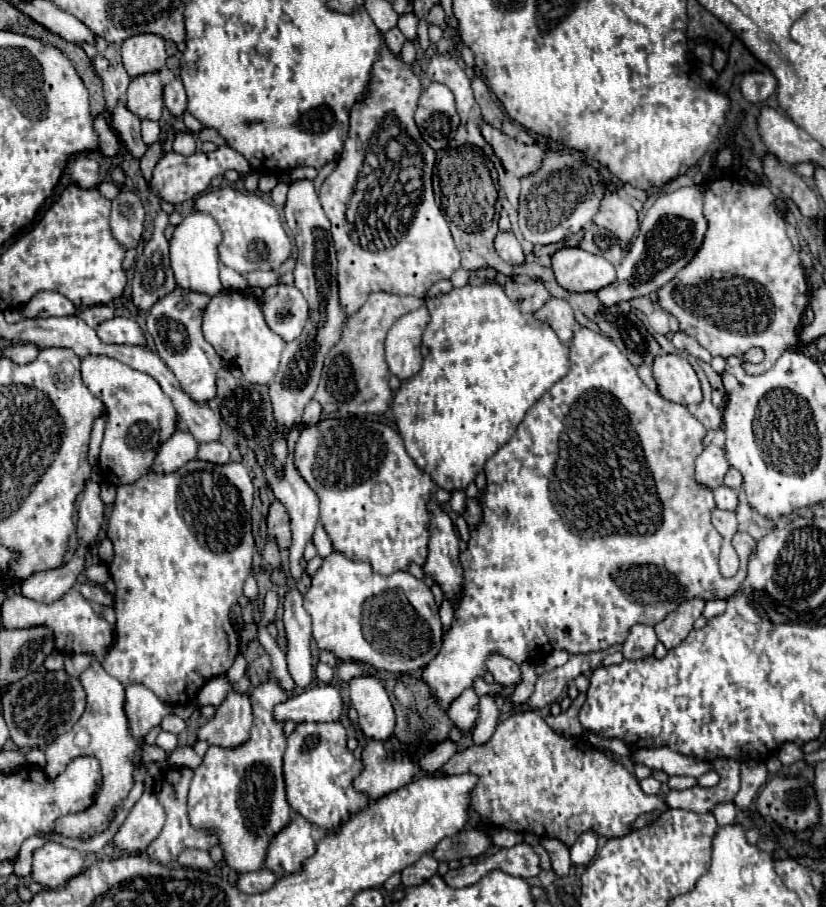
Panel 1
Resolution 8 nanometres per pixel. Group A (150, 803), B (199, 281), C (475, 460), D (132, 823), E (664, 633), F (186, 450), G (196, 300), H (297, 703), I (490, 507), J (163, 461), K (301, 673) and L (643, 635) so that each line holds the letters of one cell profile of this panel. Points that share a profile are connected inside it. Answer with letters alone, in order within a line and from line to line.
A D
B
C
E
F J
G
H
I
K
L

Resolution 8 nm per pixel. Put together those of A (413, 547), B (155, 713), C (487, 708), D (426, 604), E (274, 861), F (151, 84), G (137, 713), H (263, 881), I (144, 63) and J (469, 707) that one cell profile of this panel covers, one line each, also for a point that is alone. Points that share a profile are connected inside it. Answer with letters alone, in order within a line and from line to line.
A
B G
C
D
E
F
H
I
J

